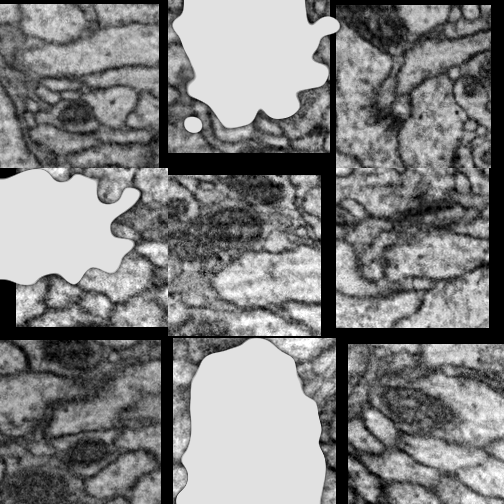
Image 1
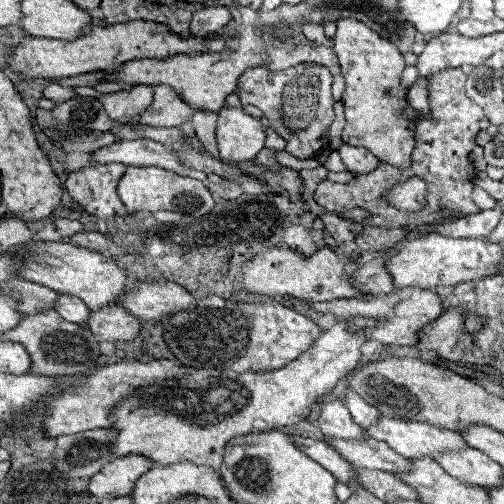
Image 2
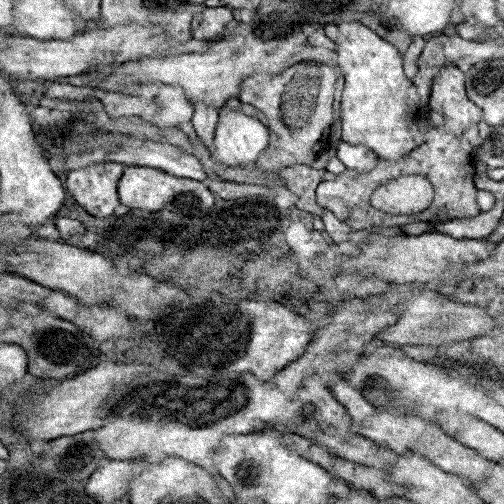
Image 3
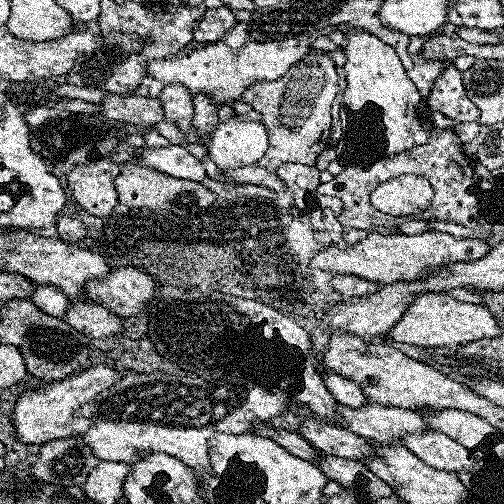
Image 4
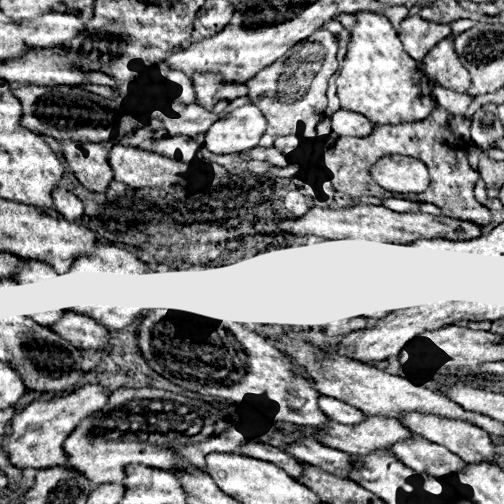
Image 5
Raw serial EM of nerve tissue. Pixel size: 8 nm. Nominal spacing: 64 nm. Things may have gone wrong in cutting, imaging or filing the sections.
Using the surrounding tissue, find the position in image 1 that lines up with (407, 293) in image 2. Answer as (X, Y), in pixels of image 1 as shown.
(392, 285)

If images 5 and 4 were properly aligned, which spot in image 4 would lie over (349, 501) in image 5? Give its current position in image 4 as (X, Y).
(347, 481)

